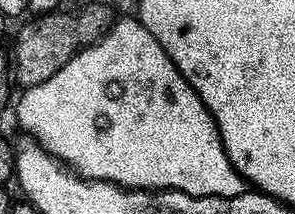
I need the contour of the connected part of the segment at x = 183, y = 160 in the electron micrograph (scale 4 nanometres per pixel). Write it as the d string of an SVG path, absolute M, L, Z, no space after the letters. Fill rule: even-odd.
M117 19L112 27L104 33L97 44L84 48L58 70L58 74L51 76L33 88L25 88L19 93L20 101L16 104L16 120L29 132L31 139L44 148L51 156L55 156L61 164L72 169L77 176L85 180L107 180L109 184L119 184L121 188L138 188L141 190L171 190L185 192L191 196L241 196L246 190L246 181L237 172L235 166L228 160L224 143L220 141L220 131L216 129L214 118L206 110L202 98L186 82L186 78L174 66L174 62L162 50L162 46L146 30L146 26L139 19Z

